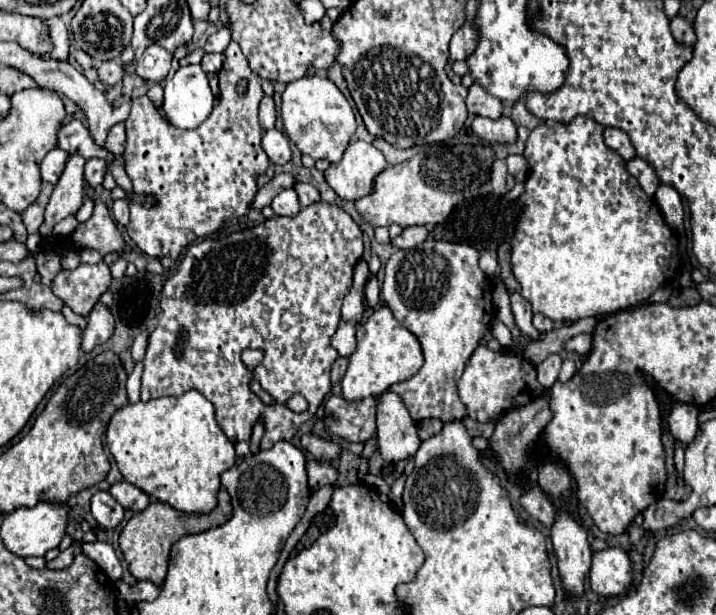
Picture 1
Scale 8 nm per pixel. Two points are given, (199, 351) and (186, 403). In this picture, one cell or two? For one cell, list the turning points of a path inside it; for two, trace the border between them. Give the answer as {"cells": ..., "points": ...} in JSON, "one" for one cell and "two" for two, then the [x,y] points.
{"cells":"two","points":[[147,402],[165,396],[180,396],[187,390],[195,389],[201,392],[215,406],[219,426]]}

